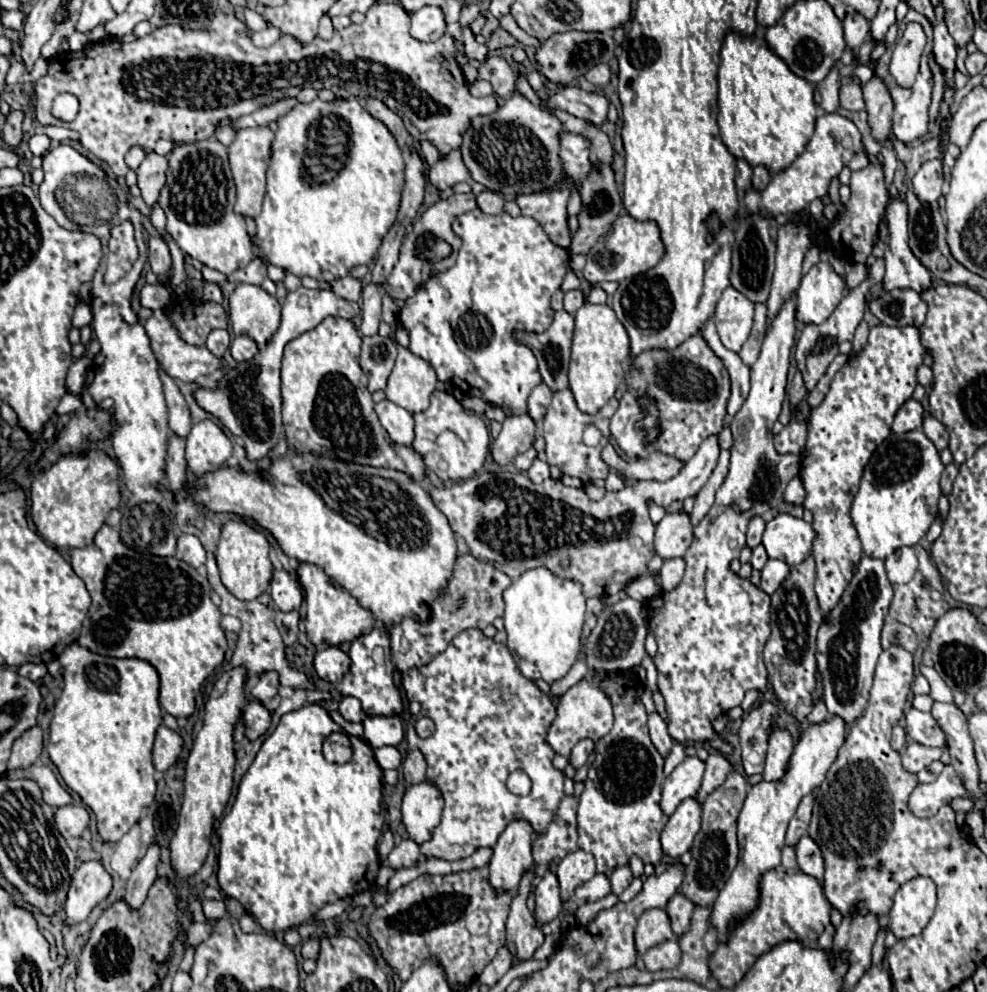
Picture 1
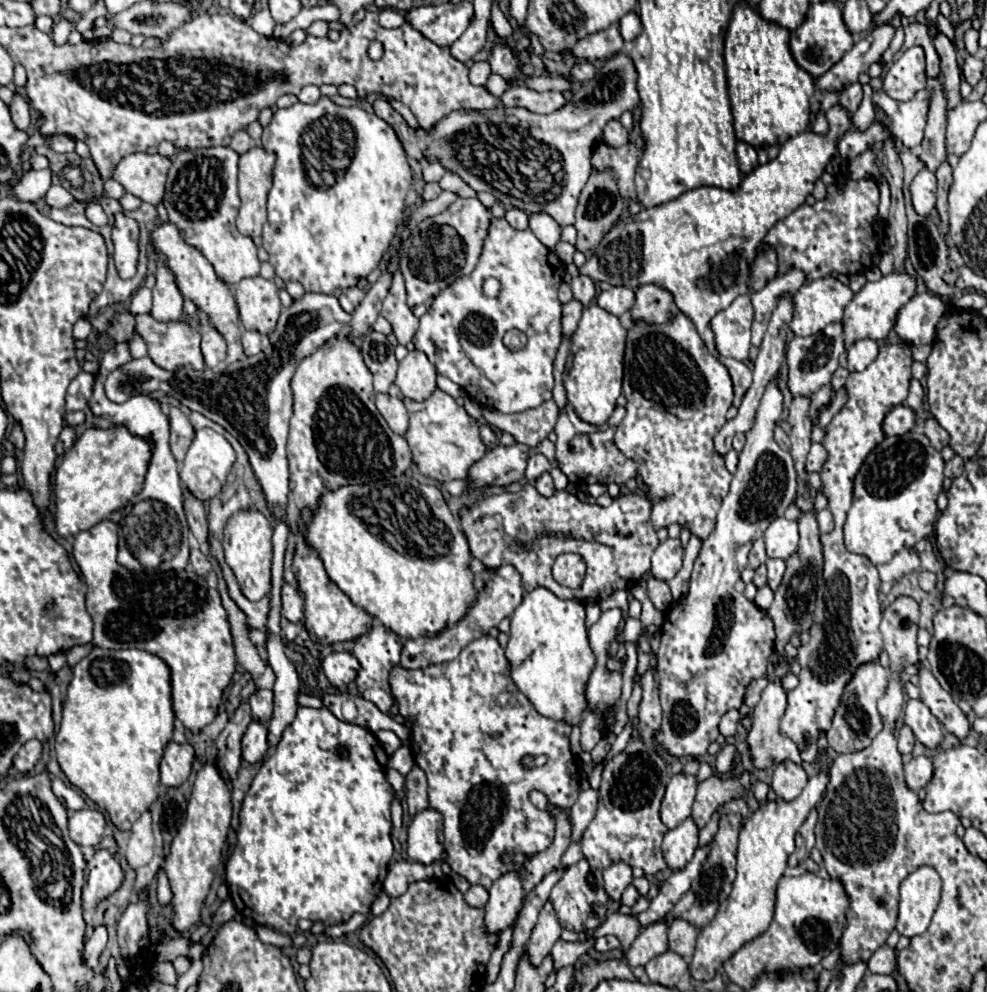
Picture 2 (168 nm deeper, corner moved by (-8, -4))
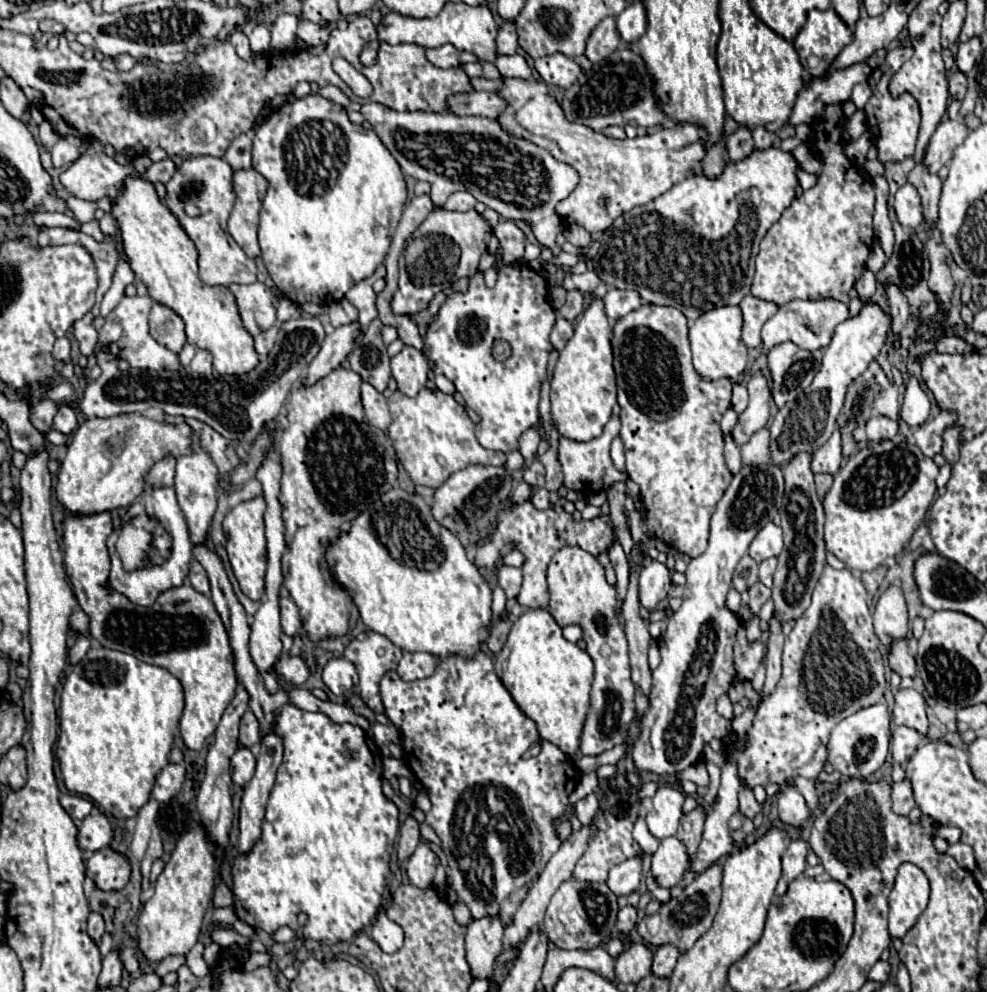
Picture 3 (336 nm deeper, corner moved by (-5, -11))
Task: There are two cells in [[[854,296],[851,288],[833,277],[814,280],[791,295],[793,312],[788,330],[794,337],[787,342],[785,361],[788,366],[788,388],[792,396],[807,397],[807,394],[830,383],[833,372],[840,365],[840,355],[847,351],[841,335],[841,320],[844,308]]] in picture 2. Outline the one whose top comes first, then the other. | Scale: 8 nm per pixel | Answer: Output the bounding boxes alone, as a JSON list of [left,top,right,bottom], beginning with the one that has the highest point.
[[788,277,854,336],[785,322,847,396]]

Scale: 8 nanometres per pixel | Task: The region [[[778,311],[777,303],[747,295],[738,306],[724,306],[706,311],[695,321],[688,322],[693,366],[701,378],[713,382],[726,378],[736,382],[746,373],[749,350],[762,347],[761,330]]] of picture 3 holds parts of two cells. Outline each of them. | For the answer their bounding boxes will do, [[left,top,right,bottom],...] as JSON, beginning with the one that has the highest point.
[[739,295,778,350],[688,306,750,382]]

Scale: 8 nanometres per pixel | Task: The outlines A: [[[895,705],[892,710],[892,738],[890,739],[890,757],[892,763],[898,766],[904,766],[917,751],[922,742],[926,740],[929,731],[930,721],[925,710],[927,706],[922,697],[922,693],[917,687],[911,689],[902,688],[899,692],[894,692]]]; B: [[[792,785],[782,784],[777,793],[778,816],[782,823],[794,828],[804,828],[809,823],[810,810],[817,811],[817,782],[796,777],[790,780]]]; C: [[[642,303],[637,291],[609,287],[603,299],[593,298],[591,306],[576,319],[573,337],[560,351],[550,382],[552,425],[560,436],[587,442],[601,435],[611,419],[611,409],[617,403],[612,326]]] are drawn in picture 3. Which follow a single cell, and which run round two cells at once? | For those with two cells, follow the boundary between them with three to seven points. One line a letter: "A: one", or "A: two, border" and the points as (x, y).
A: two, border (893, 725), (912, 727), (925, 739)
B: two, border (794, 784), (802, 797), (809, 810)
C: two, border (602, 299), (604, 314), (612, 323)

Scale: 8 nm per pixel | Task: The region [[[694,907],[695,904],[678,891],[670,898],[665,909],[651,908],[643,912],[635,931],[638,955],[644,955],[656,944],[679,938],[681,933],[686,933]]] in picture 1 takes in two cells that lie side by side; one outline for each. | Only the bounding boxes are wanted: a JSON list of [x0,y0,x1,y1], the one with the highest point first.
[[665,892,695,938],[635,908,675,955]]

